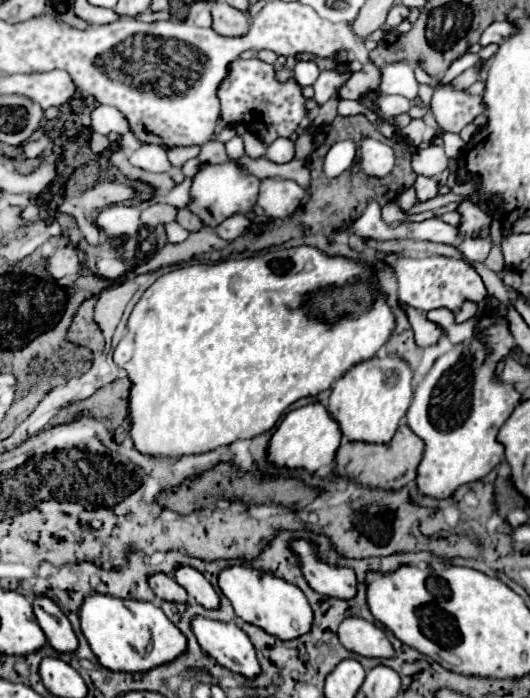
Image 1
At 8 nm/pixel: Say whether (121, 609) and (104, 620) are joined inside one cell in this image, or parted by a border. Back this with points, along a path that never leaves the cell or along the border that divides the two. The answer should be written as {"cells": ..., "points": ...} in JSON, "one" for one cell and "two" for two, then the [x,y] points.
{"cells":"one","points":[[107,607]]}

